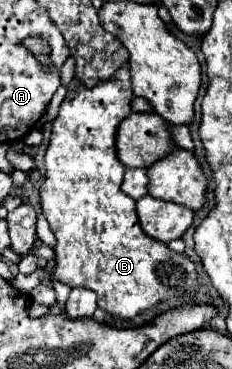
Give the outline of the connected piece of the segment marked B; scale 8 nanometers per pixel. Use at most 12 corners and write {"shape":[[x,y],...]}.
{"shape":[[127,62],[61,102],[39,188],[55,278],[135,318],[195,268],[143,234]]}

